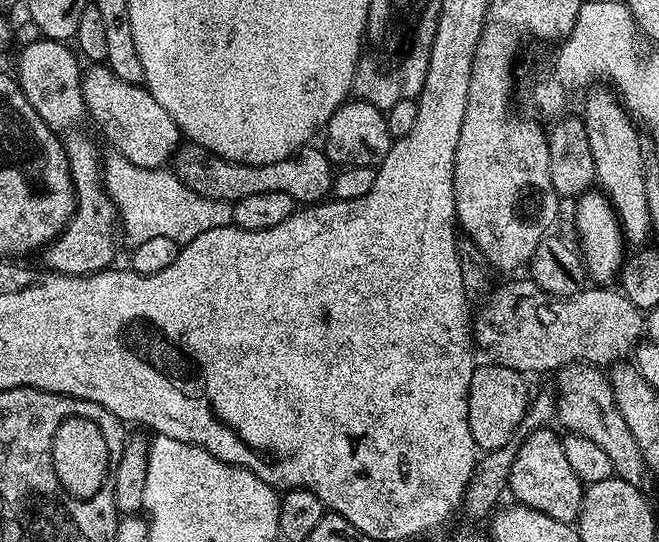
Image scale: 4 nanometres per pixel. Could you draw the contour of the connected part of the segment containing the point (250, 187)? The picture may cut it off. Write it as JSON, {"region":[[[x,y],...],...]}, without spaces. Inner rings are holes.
{"region":[[[191,142],[181,143],[174,157],[177,178],[198,194],[215,200],[235,202],[250,194],[290,194],[297,205],[311,206],[323,201],[332,191],[334,165],[319,147],[305,146],[293,156],[269,164],[243,164],[208,152]]]}

